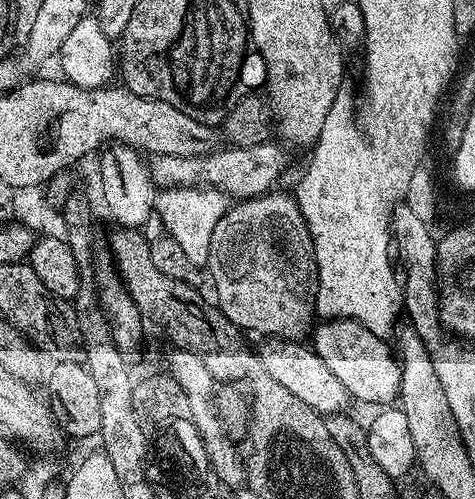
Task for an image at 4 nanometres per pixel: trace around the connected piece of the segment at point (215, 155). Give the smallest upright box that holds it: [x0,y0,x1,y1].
[149,141,288,199]

